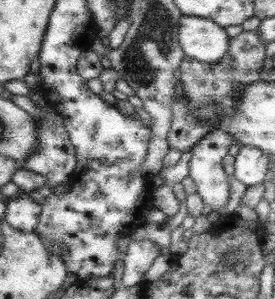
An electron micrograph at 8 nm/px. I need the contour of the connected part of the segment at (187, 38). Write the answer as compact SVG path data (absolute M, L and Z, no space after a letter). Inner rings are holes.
M195 16L180 18L178 41L185 56L200 63L218 63L228 52L230 39L224 27Z

